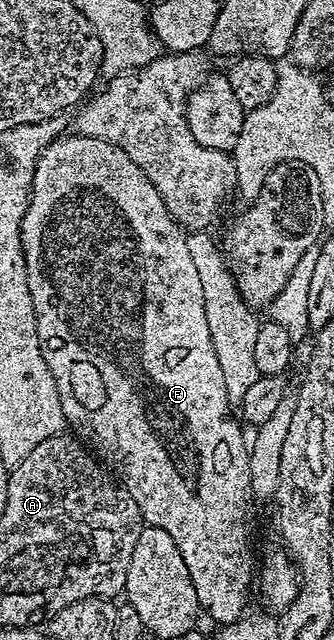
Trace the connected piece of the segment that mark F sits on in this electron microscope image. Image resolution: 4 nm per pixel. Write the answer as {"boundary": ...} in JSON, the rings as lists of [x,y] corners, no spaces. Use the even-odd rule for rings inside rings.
{"boundary":[[[73,137],[55,138],[41,147],[32,166],[34,175],[31,173],[28,178],[30,203],[22,221],[22,251],[28,272],[28,292],[32,292],[32,308],[44,364],[48,364],[52,380],[56,380],[56,392],[60,396],[60,408],[64,408],[67,427],[117,475],[121,486],[132,496],[132,500],[136,500],[143,523],[168,532],[168,536],[176,540],[176,548],[180,548],[180,556],[184,556],[184,564],[188,564],[192,588],[196,588],[196,600],[205,617],[207,614],[212,621],[218,622],[214,624],[236,622],[247,613],[246,601],[250,598],[250,590],[252,594],[252,583],[256,578],[254,546],[250,543],[250,521],[254,518],[256,505],[250,479],[250,451],[248,438],[242,435],[243,427],[236,418],[234,423],[230,415],[232,405],[225,391],[212,336],[209,335],[204,293],[199,273],[185,244],[186,234],[174,223],[168,208],[164,208],[160,192],[152,188],[148,176],[144,176],[144,172],[128,160],[123,150],[99,138]]]}

